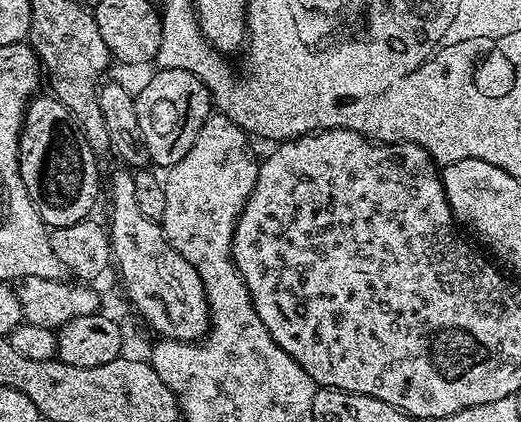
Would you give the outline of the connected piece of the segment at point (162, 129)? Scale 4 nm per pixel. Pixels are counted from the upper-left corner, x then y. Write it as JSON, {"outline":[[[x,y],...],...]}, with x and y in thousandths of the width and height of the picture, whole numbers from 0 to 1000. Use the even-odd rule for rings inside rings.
{"outline":[[[309,164],[292,175],[274,213],[257,223],[263,301],[288,389],[326,396],[355,370],[363,348],[370,348],[386,301],[407,275],[409,223],[386,187],[378,187],[378,178],[353,164]]]}

